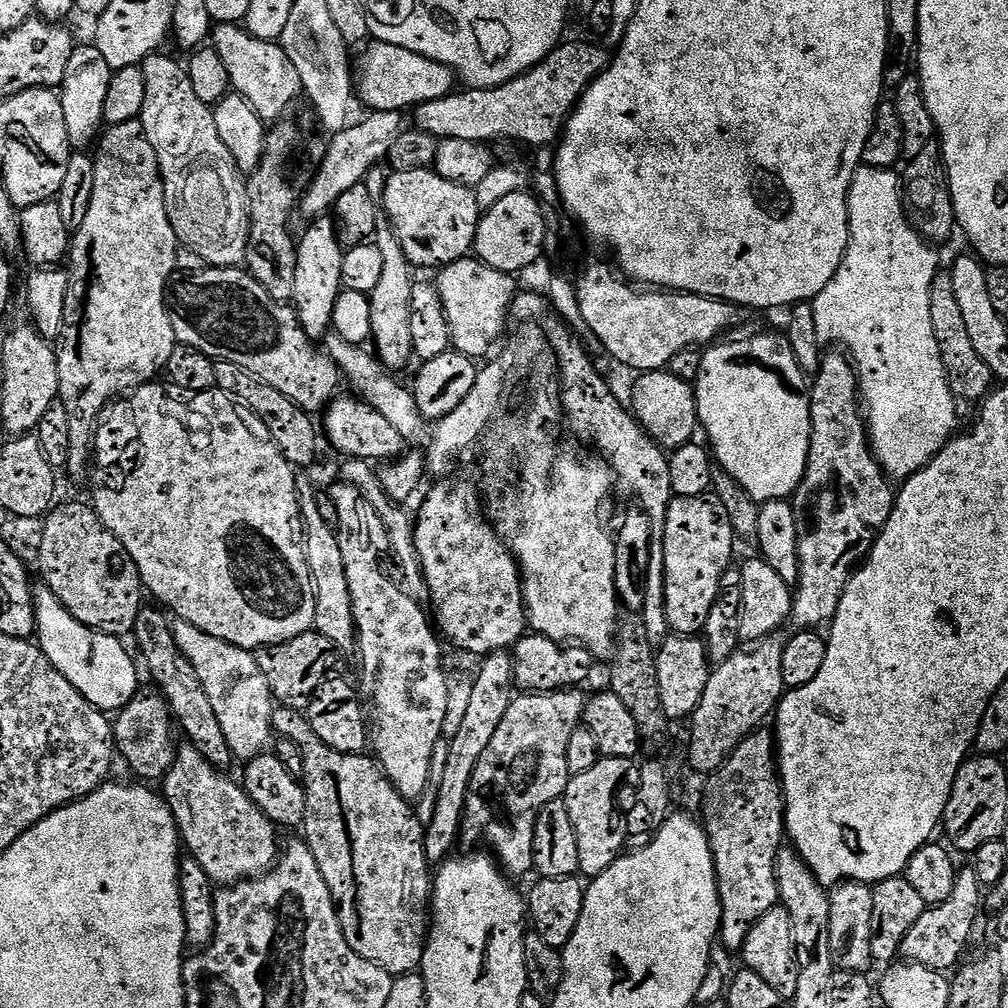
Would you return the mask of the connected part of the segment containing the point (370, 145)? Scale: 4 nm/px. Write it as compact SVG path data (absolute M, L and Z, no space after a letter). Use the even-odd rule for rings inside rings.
M371 111L368 116L365 122L350 124L331 135L322 166L317 170L311 186L301 200L299 211L302 216L304 214L307 218L320 218L327 215L342 194L350 190L350 187L363 183L379 165L377 162L382 162L387 157L397 134L403 131L405 117L398 111Z

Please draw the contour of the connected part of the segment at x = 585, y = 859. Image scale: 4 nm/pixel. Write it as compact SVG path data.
M609 756L601 758L586 774L572 776L568 781L568 789L564 792L563 800L566 810L570 810L570 822L574 822L574 834L578 834L578 862L580 863L579 875L584 878L598 878L608 871L611 864L616 863L625 851L624 843L628 840L628 824L624 821L624 812L616 801L616 791L623 780L635 781L638 768L632 760L623 760Z

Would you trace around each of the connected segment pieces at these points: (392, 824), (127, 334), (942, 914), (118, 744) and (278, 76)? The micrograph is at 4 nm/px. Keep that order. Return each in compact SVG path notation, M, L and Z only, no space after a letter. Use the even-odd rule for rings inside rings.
M277 707L272 713L272 727L283 739L292 740L294 746L298 746L298 750L302 750L302 762L304 763L302 783L306 794L306 818L302 825L302 839L314 854L314 862L318 862L318 870L322 870L322 878L326 878L326 886L330 890L332 901L336 904L336 913L340 919L346 942L350 942L352 949L358 954L362 954L362 958L382 966L382 970L386 970L393 978L415 973L424 957L424 945L430 931L430 897L434 883L430 872L428 876L430 865L424 849L425 825L422 820L416 817L416 812L412 809L415 807L405 800L402 794L398 794L396 787L388 781L388 776L383 768L371 755L339 752L330 746L326 746L326 742L322 742L322 738L318 738L318 734L314 734L307 715L301 709Z
M139 120L113 124L99 137L94 151L94 186L93 197L90 198L90 206L86 211L79 229L74 232L70 240L70 261L72 268L67 269L68 293L66 294L66 310L64 311L64 325L60 331L56 357L58 358L58 386L60 387L60 398L62 406L66 406L66 415L70 417L70 458L66 469L67 475L84 476L88 472L88 451L94 448L94 437L97 435L96 419L104 412L104 407L111 402L115 396L123 392L131 393L144 384L151 384L157 379L156 376L165 371L170 362L170 354L174 354L177 346L177 338L172 325L172 315L168 313L168 301L166 293L170 287L176 268L176 256L178 260L178 241L174 234L174 226L170 226L170 218L166 214L166 194L164 193L164 179L158 166L158 158L154 154L154 146L146 138L144 128Z
M964 866L957 871L954 890L950 898L941 904L925 907L922 918L914 922L910 934L902 938L900 956L909 964L930 966L936 972L947 973L955 969L965 959L964 951L968 948L968 939L976 928L976 919L982 908L982 886L978 882L976 872L971 866Z
M155 686L137 688L128 705L115 713L112 726L114 748L130 762L133 777L144 782L163 781L170 766L174 764L178 747L178 740L172 737L172 728L174 732L174 715L168 706L168 700Z
M216 24L210 37L211 47L218 50L218 54L226 62L228 72L232 75L232 88L241 96L245 96L254 106L254 110L265 122L276 122L285 115L284 112L296 99L302 96L302 81L294 63L284 53L279 43L269 42L262 38L256 38L248 32L247 28L240 24Z

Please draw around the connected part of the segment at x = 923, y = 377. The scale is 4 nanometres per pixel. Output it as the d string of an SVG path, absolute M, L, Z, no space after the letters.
M861 166L856 169L852 185L848 191L848 249L842 258L842 266L838 266L834 278L830 278L830 282L826 282L826 290L822 290L822 294L818 294L816 299L811 301L811 306L820 341L841 340L845 344L843 347L855 367L856 379L860 382L862 404L866 409L868 438L876 461L880 463L880 467L888 473L893 481L903 482L918 470L925 468L947 446L949 440L957 435L956 423L958 423L958 417L956 415L956 398L950 390L950 382L946 378L946 366L942 362L942 354L938 350L938 338L934 338L934 322L930 322L930 286L941 267L940 256L936 253L939 251L929 241L925 240L908 220L908 213L904 210L902 180L897 173L896 176L894 173L895 171L892 168Z

